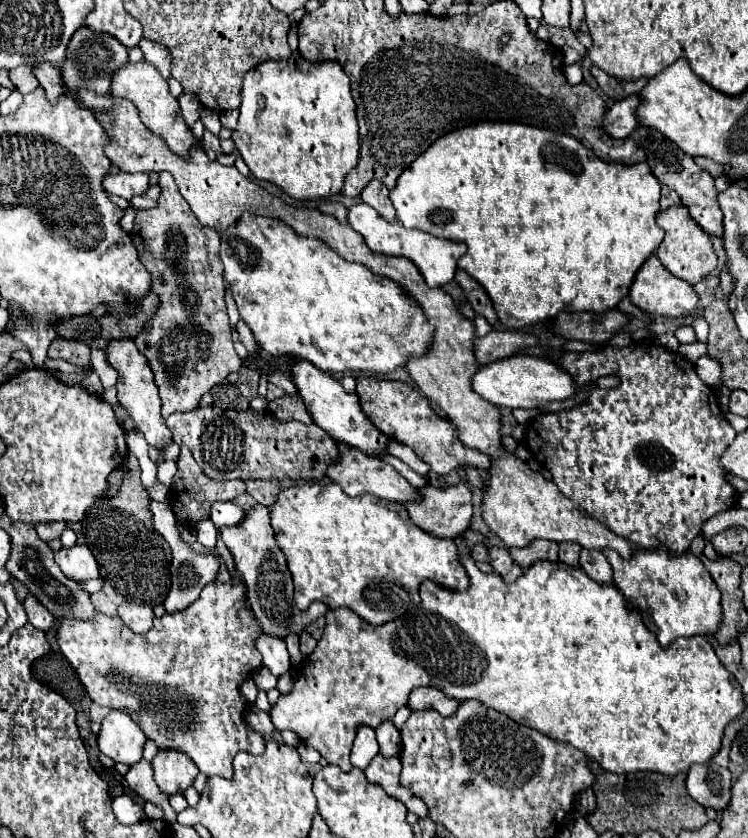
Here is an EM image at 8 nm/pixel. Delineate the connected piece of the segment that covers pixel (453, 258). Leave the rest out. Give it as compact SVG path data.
M357 203L349 209L349 225L363 235L367 247L375 253L383 253L383 255L401 255L411 259L417 269L421 271L425 283L429 287L443 287L445 283L453 281L455 271L457 271L457 259L467 251L467 247L463 247L461 243L449 241L449 239L439 239L431 233L423 233L419 229L405 229L403 225L399 225L399 221L389 223L385 221L373 207L365 205L365 203Z

